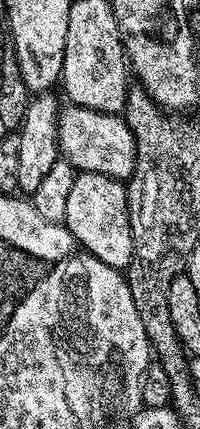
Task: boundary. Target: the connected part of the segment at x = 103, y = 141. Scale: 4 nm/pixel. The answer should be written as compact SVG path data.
M78 104L62 107L57 114L57 146L60 155L78 172L107 174L125 182L135 170L135 138L124 115L116 112L87 110Z

